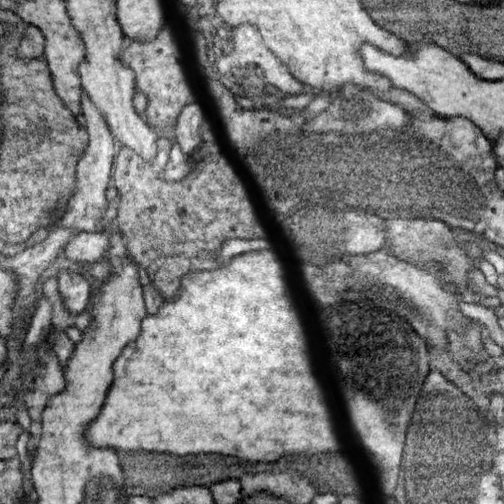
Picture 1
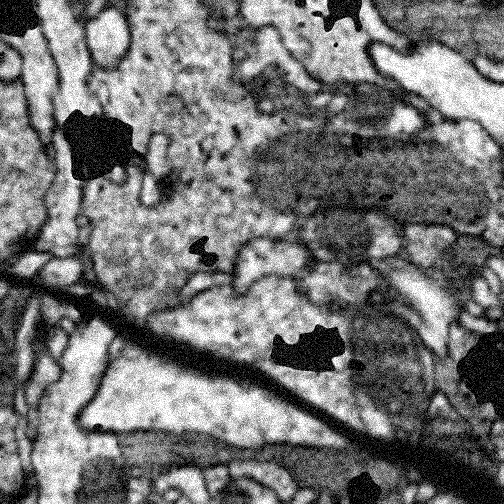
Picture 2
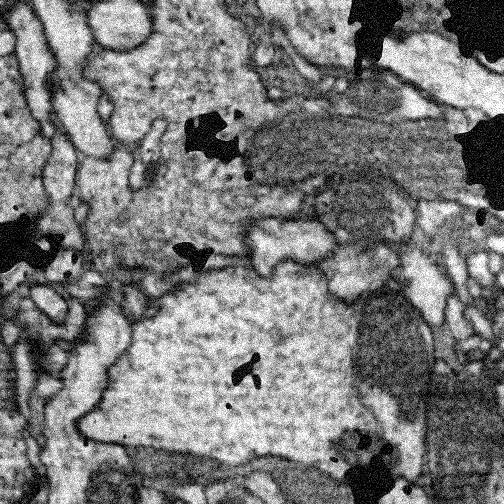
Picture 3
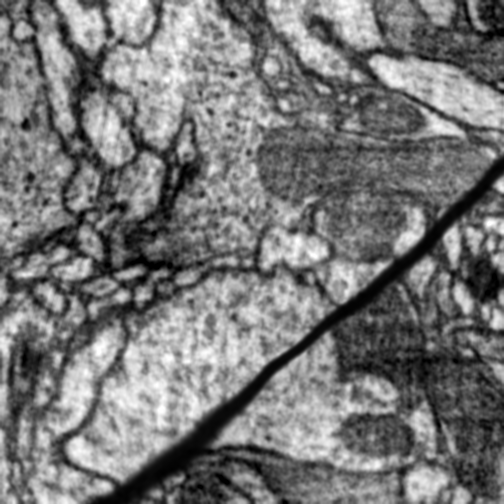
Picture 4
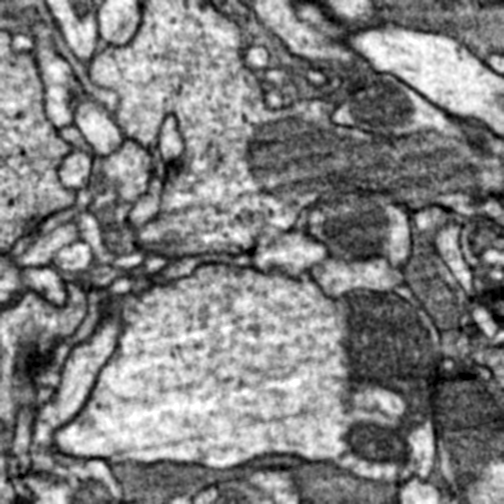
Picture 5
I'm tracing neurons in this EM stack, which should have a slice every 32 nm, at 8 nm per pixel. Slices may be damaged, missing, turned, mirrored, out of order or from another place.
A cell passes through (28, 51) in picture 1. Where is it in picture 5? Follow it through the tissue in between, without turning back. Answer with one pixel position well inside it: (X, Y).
(22, 42)

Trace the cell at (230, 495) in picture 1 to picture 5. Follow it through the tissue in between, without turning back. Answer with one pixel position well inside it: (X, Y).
(204, 499)

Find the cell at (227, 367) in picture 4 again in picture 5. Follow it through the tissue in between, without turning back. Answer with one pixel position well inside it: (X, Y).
(230, 365)

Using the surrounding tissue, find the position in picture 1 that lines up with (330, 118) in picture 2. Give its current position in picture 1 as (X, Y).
(312, 117)

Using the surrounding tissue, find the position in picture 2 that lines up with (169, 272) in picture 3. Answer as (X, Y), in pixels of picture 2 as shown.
(163, 291)

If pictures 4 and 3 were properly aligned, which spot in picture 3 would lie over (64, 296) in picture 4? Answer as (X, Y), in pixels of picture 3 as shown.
(60, 298)

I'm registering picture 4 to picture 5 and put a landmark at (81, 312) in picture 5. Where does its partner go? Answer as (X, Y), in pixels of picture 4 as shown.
(79, 319)

